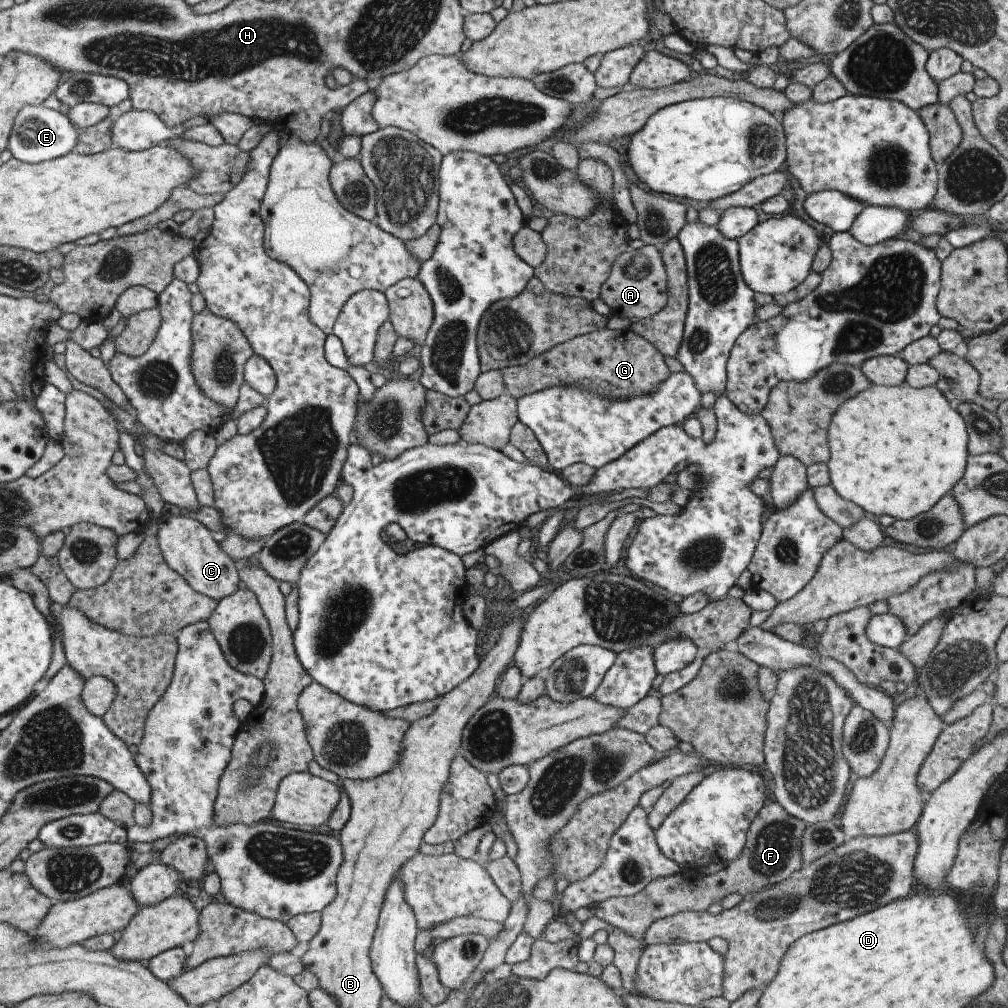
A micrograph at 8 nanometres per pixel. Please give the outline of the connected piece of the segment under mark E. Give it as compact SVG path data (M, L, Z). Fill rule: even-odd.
M27 105L21 108L12 120L6 148L17 160L40 163L73 152L80 132L59 110L45 108L43 105Z

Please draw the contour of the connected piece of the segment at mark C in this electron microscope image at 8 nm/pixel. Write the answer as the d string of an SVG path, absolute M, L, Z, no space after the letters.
M183 515L157 518L157 542L163 560L178 572L195 591L209 597L213 603L237 590L240 578L234 562L213 541L209 530L200 522Z

